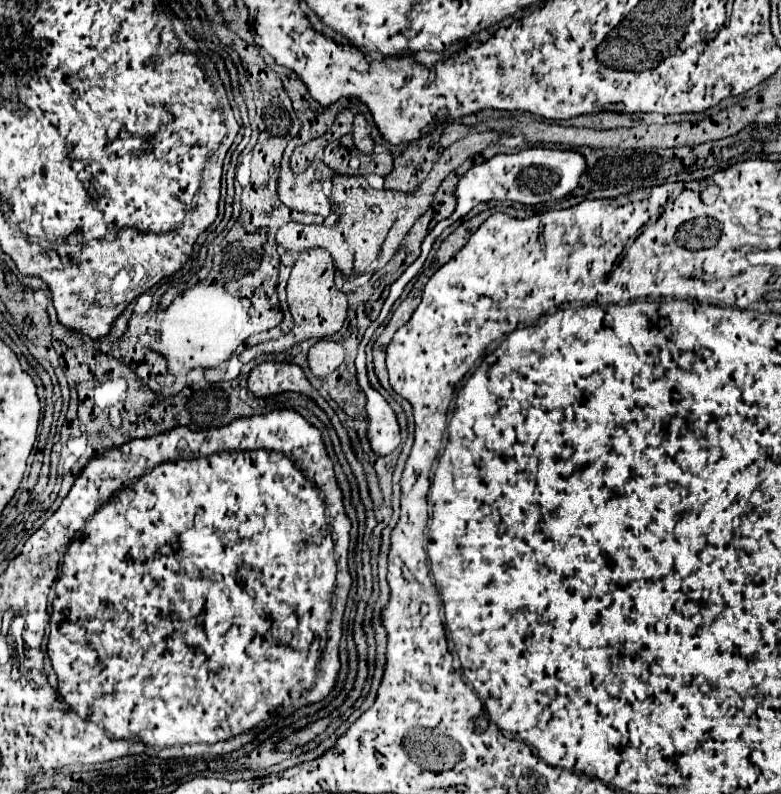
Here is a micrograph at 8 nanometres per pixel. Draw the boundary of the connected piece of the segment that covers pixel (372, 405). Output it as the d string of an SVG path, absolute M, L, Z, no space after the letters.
M363 343L359 347L355 367L357 367L357 385L367 397L365 413L367 413L367 439L369 439L371 451L377 457L385 457L401 443L401 435L399 435L399 425L391 405L367 381Z

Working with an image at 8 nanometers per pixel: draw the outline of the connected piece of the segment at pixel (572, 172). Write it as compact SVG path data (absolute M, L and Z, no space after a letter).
M531 147L513 155L495 155L489 161L471 167L465 173L465 177L461 177L453 195L457 201L455 213L449 219L441 221L435 229L439 231L445 229L453 221L467 215L477 203L485 203L485 201L513 201L521 205L537 205L537 203L565 197L577 187L583 171L585 171L583 155L569 149L561 151L561 149Z

